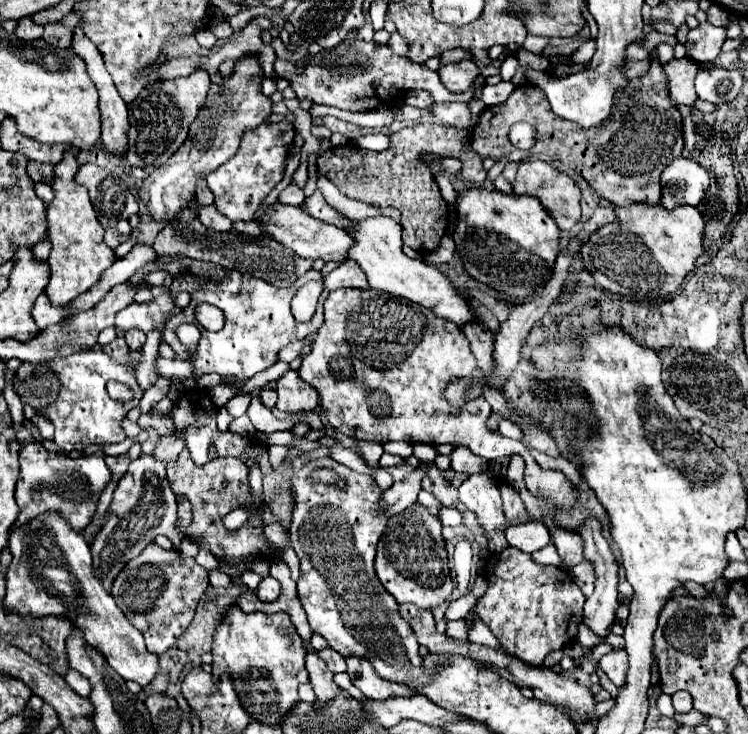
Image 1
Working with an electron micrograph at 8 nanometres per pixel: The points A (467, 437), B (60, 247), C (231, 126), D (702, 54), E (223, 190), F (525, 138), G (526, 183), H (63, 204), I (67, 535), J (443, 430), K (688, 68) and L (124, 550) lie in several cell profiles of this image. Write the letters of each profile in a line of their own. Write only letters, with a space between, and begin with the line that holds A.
A J
B H
C
D
E
F
G
I
K
L

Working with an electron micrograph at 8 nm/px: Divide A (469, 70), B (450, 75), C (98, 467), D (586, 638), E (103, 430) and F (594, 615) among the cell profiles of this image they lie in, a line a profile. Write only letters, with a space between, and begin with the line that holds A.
A B
C
D
E
F

